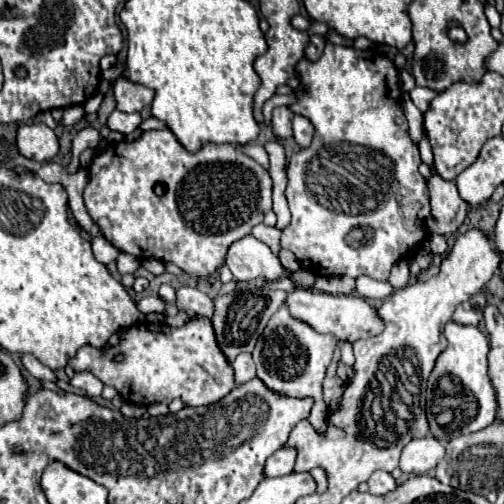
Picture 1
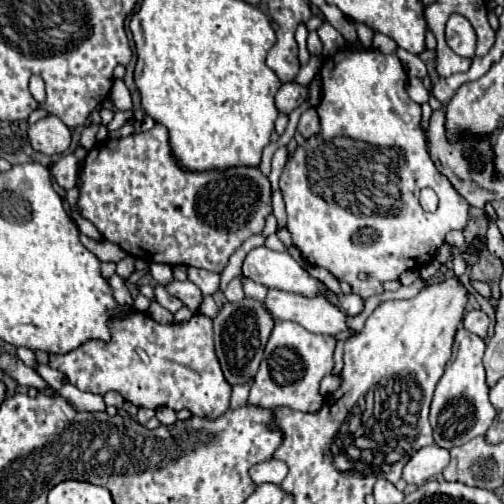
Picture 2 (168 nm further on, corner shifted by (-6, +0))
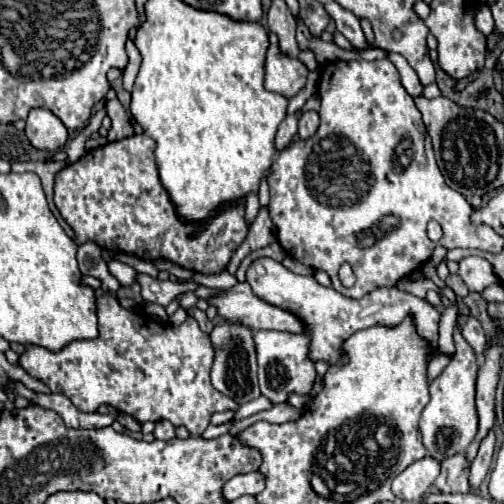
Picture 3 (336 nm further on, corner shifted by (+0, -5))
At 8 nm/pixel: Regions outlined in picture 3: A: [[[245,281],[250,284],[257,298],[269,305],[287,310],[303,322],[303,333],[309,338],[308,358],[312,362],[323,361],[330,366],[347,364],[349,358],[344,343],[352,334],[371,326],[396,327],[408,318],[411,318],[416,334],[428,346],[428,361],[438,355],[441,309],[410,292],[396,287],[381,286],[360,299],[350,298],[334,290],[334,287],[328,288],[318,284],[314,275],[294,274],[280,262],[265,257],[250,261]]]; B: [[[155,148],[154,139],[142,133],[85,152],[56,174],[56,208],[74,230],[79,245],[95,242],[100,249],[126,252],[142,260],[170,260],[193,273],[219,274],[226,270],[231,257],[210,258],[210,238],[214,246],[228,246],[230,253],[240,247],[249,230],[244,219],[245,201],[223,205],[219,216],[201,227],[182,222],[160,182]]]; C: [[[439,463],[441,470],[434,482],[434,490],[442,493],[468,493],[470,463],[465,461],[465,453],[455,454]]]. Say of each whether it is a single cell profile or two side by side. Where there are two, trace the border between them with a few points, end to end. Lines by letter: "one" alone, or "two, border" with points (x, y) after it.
A: one
B: one
C: one

